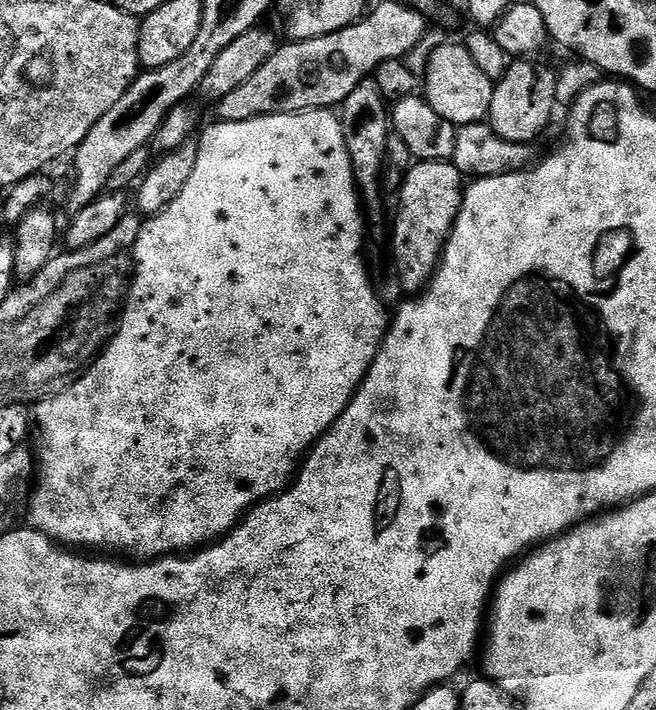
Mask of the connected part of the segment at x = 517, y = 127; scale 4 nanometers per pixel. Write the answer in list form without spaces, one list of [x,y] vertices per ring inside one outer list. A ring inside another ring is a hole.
[[[520,58],[509,63],[507,70],[495,81],[492,90],[492,101],[488,107],[487,123],[502,140],[511,144],[531,145],[548,128],[552,120],[552,111],[558,108],[556,102],[557,73],[547,72],[544,68]]]

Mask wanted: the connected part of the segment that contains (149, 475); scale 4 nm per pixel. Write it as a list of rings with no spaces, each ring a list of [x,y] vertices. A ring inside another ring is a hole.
[[[315,108],[309,112],[259,116],[250,118],[246,122],[212,122],[212,125],[205,130],[204,137],[202,136],[203,132],[198,140],[198,162],[194,162],[194,170],[190,174],[190,179],[186,181],[186,186],[182,186],[182,194],[178,194],[178,198],[174,198],[174,202],[170,202],[166,210],[143,221],[136,239],[134,275],[131,277],[130,291],[126,296],[127,304],[119,317],[114,335],[83,376],[79,376],[65,392],[39,401],[34,408],[34,424],[37,429],[40,427],[40,452],[38,448],[38,479],[30,493],[30,507],[26,512],[26,520],[28,516],[27,523],[37,532],[49,536],[53,542],[72,550],[95,550],[100,554],[119,554],[132,562],[147,562],[161,560],[164,556],[188,554],[228,535],[243,520],[253,504],[260,504],[272,496],[277,496],[293,483],[304,457],[311,452],[312,445],[322,439],[326,430],[330,430],[330,426],[334,426],[334,422],[344,413],[346,406],[360,389],[365,374],[370,370],[372,359],[375,358],[380,347],[380,342],[388,331],[389,313],[384,313],[384,308],[380,305],[380,296],[376,293],[371,278],[368,277],[368,264],[364,261],[364,216],[360,213],[362,200],[358,195],[339,115],[326,108]]]

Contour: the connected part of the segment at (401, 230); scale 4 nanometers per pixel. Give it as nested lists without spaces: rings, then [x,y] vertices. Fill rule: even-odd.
[[[416,160],[413,165],[400,184],[400,197],[396,200],[396,221],[392,224],[392,264],[396,267],[401,286],[408,294],[419,294],[435,276],[440,258],[444,255],[444,241],[452,233],[464,201],[466,177],[451,160]]]

